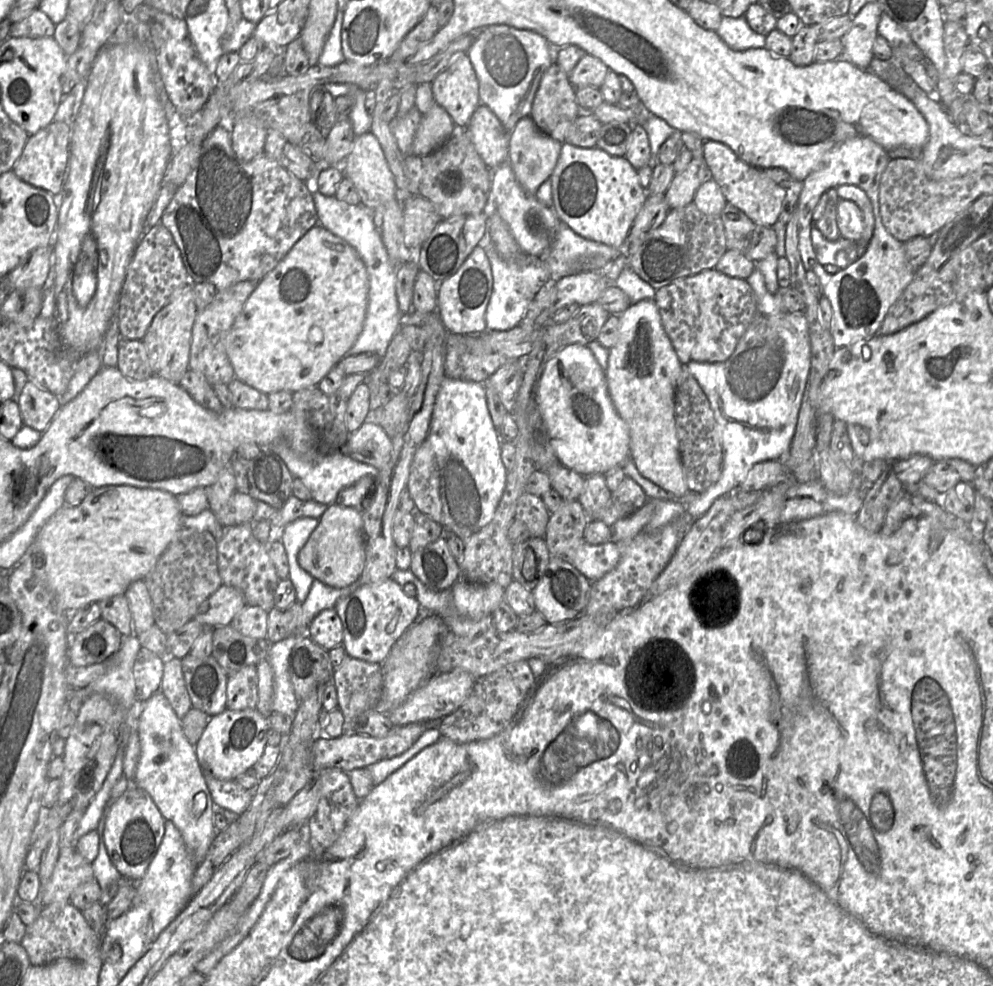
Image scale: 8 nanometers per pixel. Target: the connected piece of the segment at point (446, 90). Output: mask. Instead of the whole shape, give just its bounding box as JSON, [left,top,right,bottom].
[431,53,480,129]

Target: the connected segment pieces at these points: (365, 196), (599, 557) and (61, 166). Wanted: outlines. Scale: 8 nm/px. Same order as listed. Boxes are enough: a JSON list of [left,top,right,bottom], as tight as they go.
[[342,131,397,211],[565,540,620,582],[12,121,72,195]]

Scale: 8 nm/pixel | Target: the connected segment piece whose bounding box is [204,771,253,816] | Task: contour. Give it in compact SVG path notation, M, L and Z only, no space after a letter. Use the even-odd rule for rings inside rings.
M206 771L204 777L214 804L229 809L238 816L249 808L253 790L244 789L235 779L220 780Z

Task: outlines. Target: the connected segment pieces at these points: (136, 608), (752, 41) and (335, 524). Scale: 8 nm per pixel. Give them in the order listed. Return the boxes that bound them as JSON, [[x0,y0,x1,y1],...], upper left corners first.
[[125,580,154,636],[716,16,766,51],[298,503,365,588]]

